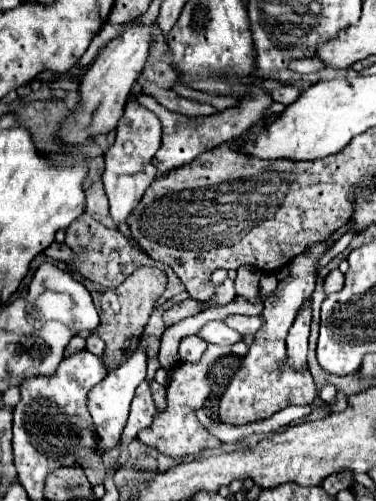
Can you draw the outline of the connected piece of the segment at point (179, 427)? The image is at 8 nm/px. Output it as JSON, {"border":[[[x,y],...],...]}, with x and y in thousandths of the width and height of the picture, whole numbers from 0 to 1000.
{"border":[[[559,687],[545,701],[529,725],[476,725],[465,729],[465,741],[455,749],[455,764],[444,776],[444,800],[449,812],[434,824],[418,824],[407,844],[386,856],[370,860],[370,880],[386,888],[402,888],[412,896],[423,896],[428,904],[449,908],[449,912],[492,912],[492,908],[524,908],[545,896],[582,896],[588,880],[572,876],[566,868],[556,868],[540,848],[524,840],[519,832],[519,816],[540,812],[545,796],[561,784],[561,764],[551,756],[561,729],[596,709],[609,707],[609,699],[577,687]]]}

